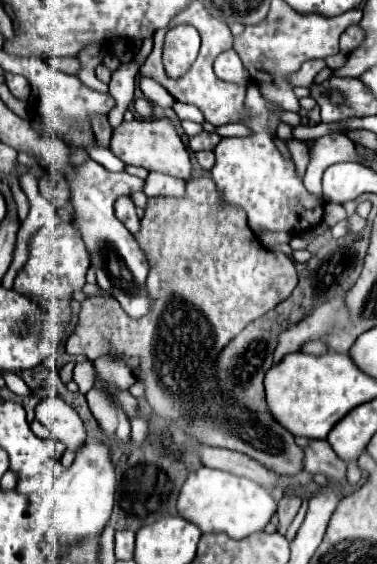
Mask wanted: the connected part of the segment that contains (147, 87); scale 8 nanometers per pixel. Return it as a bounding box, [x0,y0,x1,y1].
[139,77,175,109]

